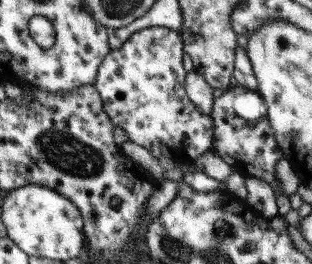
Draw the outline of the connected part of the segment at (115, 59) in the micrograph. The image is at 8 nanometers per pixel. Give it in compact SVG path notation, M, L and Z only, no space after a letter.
M163 27L136 30L118 49L100 61L94 87L110 123L154 157L171 157L190 164L211 148L213 122L186 97L182 67L182 42L177 32Z

